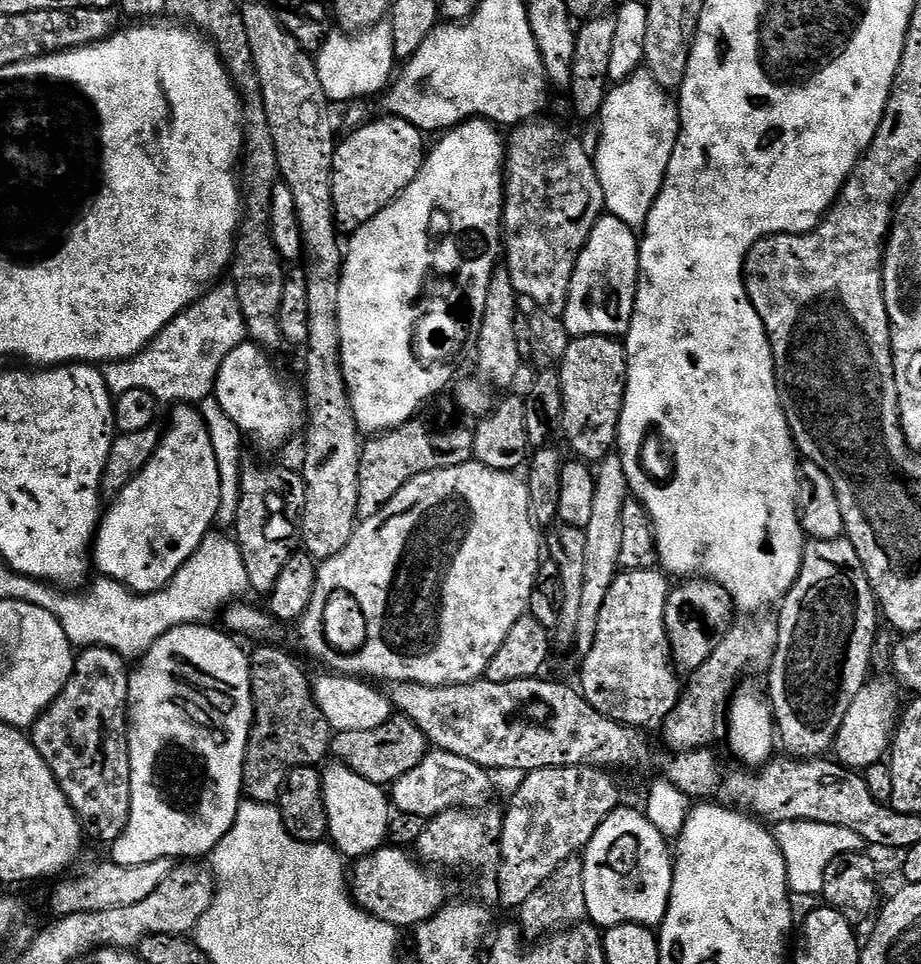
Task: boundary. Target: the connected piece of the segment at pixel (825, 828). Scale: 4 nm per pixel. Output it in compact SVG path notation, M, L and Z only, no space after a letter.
M792 820L789 824L775 825L774 835L786 862L788 887L800 896L819 897L824 890L826 866L830 866L830 862L834 862L838 854L855 852L862 844L860 836L854 834L854 830L809 820Z

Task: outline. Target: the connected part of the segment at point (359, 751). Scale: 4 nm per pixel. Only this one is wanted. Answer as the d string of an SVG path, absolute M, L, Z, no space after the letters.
M401 714L393 715L392 719L377 728L365 726L360 730L336 732L330 749L331 755L339 763L381 786L394 785L396 780L414 770L429 751L430 745L422 730Z

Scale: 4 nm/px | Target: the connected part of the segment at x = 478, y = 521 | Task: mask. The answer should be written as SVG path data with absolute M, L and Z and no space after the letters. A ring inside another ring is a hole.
M469 462L469 464L452 464L449 468L441 466L427 472L419 472L414 479L407 481L408 493L404 493L404 490L396 493L394 508L400 511L397 516L390 517L377 532L376 520L363 521L352 536L352 541L348 543L347 550L334 557L333 560L323 561L317 567L314 598L310 600L310 606L298 624L305 646L318 652L319 658L329 669L352 677L372 678L370 676L377 676L380 680L386 680L385 682L408 681L428 684L431 687L472 684L481 679L487 673L490 662L498 654L502 642L506 642L506 634L510 634L514 622L521 620L528 612L530 594L534 590L536 575L542 563L542 536L533 522L530 522L530 494L527 483L521 477L519 480L518 477L512 475L511 471L503 472L494 470L490 466ZM364 580L372 580L372 599L368 603L362 603L360 608L352 608L352 603L354 603L352 596L357 589L364 588ZM328 600L332 600L332 608L336 608L336 600L344 600L344 604L348 604L348 608L344 608L344 628L356 628L356 624L360 624L360 628L368 628L370 648L367 662L348 660L348 654L340 656L340 660L336 660L336 656L332 656L332 648L325 645L324 632L320 632L320 616L324 616L324 620L328 620Z

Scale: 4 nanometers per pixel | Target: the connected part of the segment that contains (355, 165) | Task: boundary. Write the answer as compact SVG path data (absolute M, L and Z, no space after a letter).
M386 114L386 122L380 120L380 136L366 136L359 127L353 127L348 137L336 145L332 167L334 190L334 214L336 227L341 233L351 234L359 230L370 218L374 218L387 204L392 204L414 182L418 170L416 160L416 136L418 129L401 116Z

